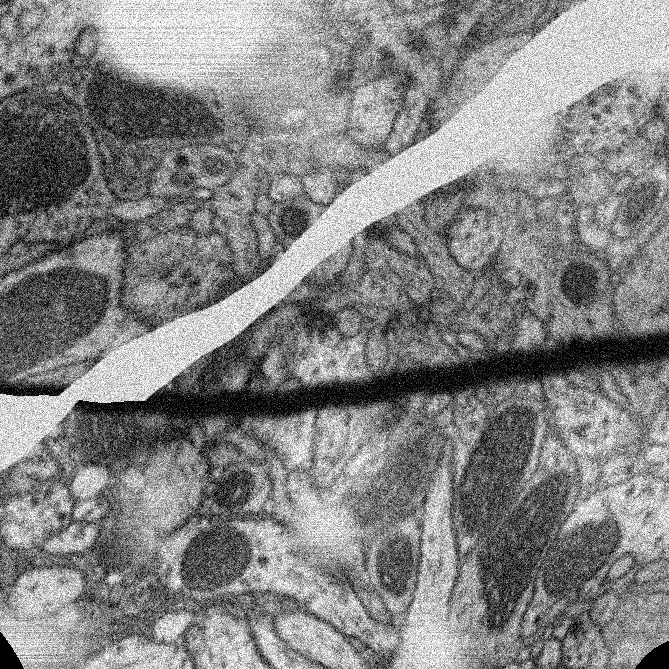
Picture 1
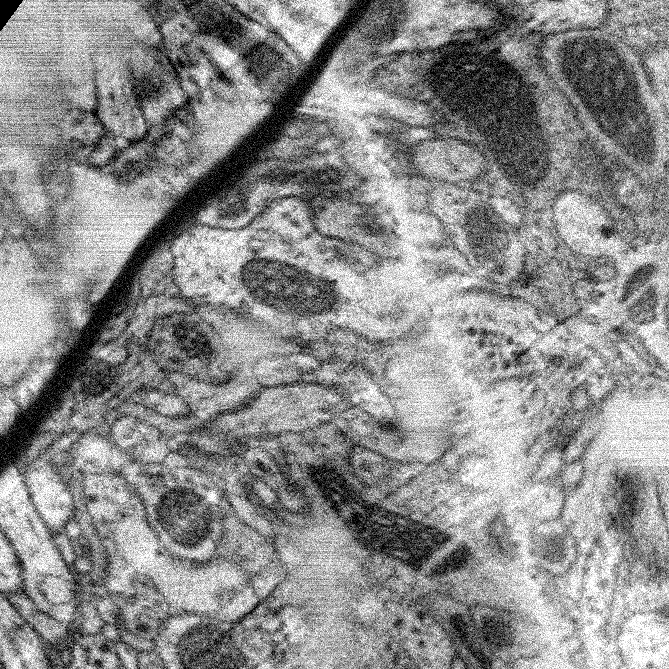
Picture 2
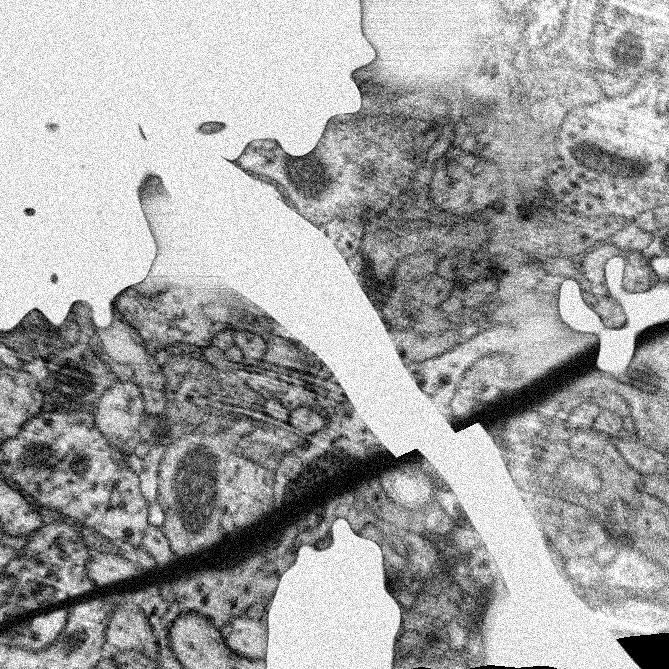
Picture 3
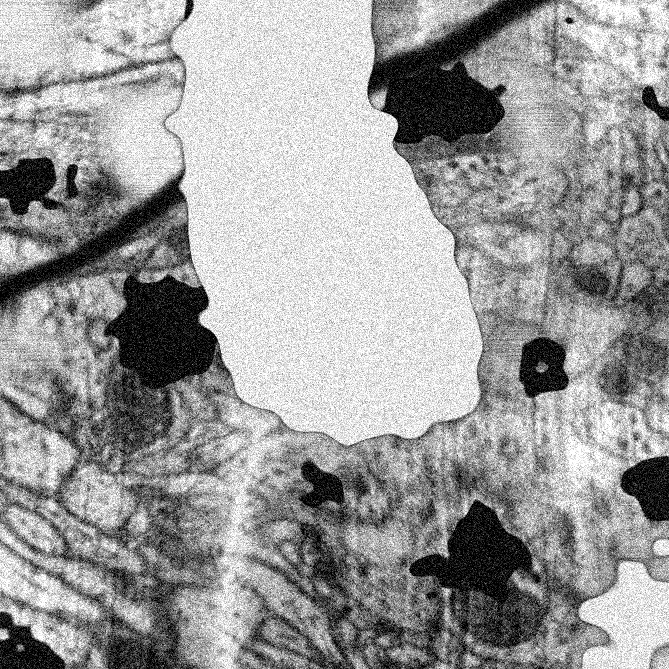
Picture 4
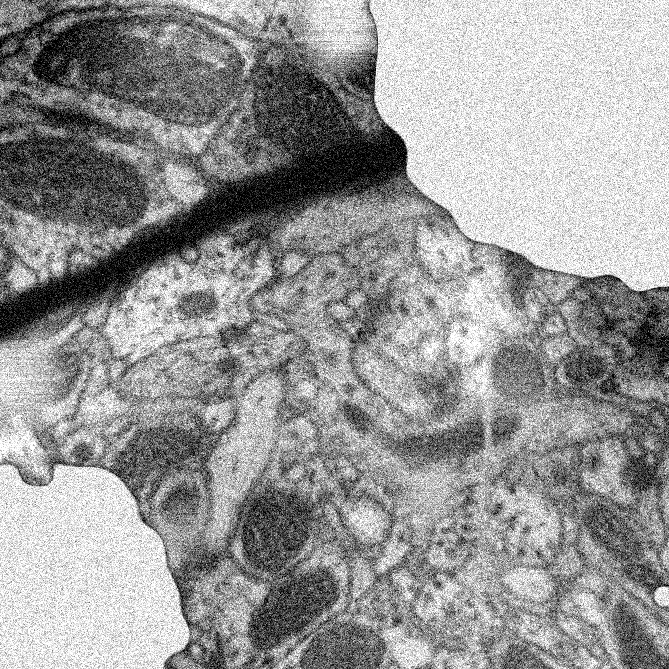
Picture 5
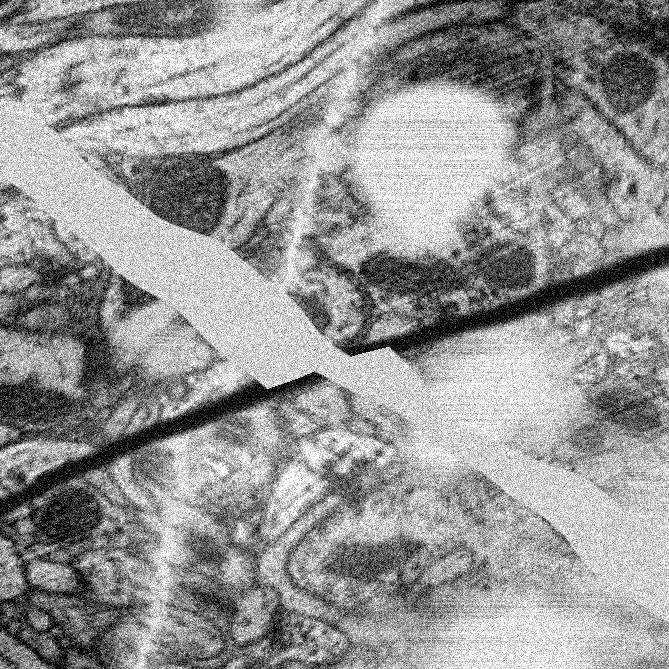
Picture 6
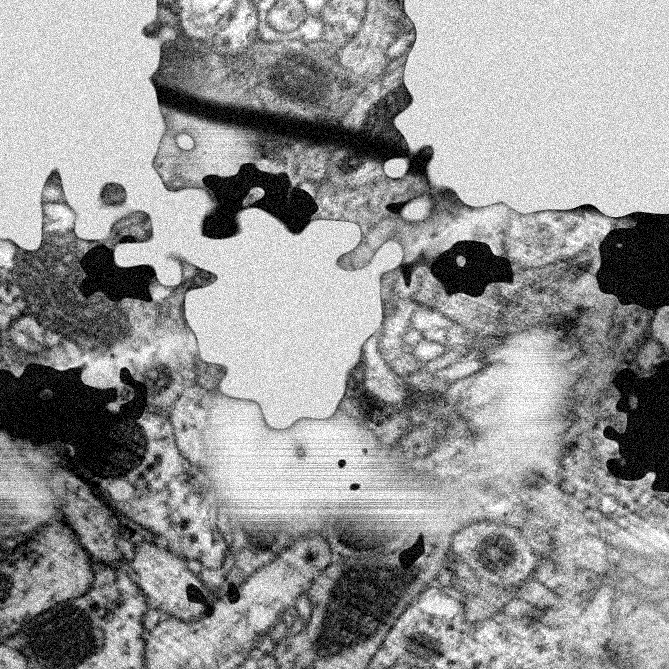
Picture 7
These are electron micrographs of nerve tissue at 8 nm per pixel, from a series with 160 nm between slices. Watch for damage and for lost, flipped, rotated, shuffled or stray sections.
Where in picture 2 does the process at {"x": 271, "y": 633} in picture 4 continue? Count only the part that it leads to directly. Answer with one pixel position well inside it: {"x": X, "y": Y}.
{"x": 50, "y": 630}

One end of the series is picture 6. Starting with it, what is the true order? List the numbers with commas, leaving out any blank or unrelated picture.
6, 4, 2, 5, 1, 7, 3

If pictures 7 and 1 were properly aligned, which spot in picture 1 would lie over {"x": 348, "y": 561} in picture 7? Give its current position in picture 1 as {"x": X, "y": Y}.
{"x": 481, "y": 539}

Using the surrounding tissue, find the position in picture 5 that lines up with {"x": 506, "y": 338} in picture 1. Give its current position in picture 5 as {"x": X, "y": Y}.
{"x": 409, "y": 348}

